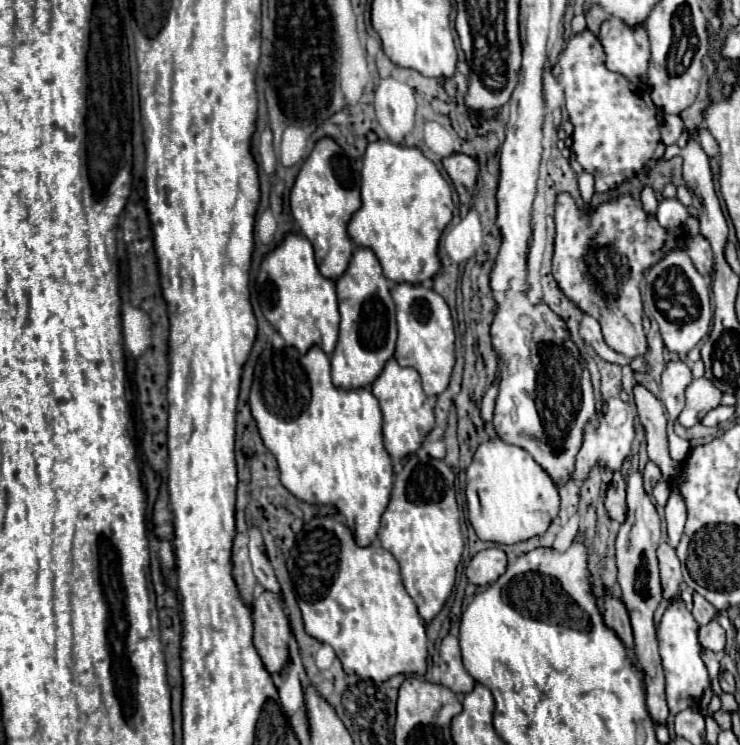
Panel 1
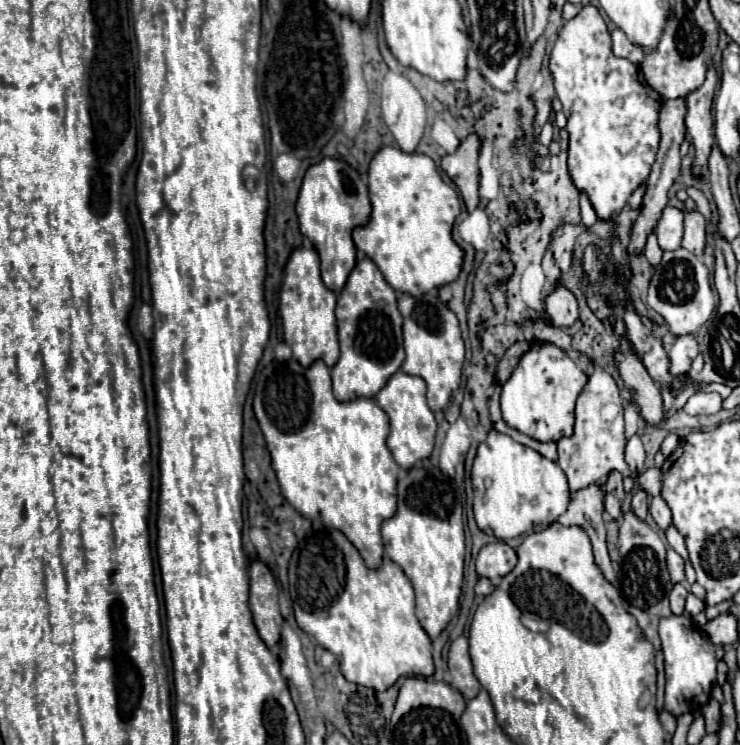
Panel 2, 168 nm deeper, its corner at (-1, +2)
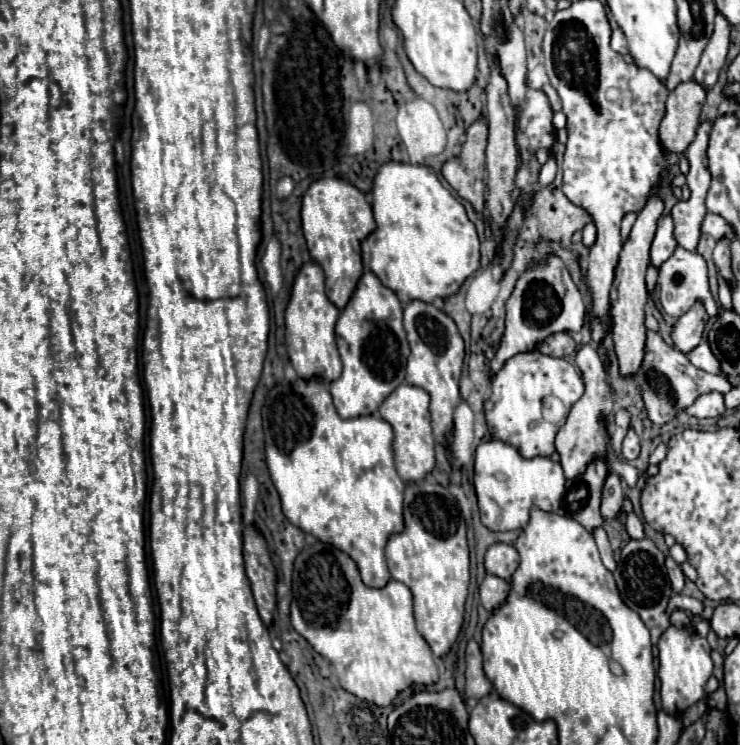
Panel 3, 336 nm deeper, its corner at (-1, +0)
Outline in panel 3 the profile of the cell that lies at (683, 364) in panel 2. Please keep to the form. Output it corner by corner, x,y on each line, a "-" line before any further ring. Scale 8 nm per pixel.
698,300
688,312
684,312
678,318
672,330
672,340
674,340
674,346
684,354
688,354
694,346
700,344
702,332
704,332
704,316
706,316
704,304

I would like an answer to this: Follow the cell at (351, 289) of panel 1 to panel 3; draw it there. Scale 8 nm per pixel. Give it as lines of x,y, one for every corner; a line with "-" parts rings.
370,270
362,274
354,296
338,318
336,344
344,370
342,376
330,384
334,408
346,420
376,414
386,396
404,384
410,348
402,326
402,304
398,296
382,286

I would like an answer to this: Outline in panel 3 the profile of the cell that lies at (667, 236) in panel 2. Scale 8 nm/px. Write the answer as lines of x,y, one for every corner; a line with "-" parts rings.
664,216
658,222
656,234
654,234
654,240
650,246
650,264
654,268
660,268
670,258
670,254
674,254
674,248
676,248
674,222
672,222
672,216

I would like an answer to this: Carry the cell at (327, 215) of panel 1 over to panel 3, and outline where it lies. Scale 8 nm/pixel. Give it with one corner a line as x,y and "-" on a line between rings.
320,178
320,180
312,182
312,186
308,188
308,192
304,194
304,200
302,200
302,230
304,230
312,260
318,262
322,266
324,274
326,274
326,294
328,294
330,302
338,310
342,310
348,304
350,296
354,294
356,284
358,284
358,280
362,276
362,270
364,270
360,244
368,234
372,234
376,230
372,208
368,204
366,196
342,178

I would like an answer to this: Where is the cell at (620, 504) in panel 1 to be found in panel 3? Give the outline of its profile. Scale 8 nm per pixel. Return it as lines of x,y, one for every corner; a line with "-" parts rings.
608,474
606,482
604,482
604,492
602,492
602,518
616,518
616,514
622,508
622,500
624,500
624,490
622,490
622,482
618,474

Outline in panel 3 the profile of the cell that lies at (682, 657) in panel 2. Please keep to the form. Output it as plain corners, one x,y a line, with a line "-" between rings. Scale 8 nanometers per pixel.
670,626
658,640
658,680
660,680
660,698
662,710
670,716
682,716
686,708
704,698
704,684
712,676
712,658
710,644
706,638
700,638
696,632
680,630

